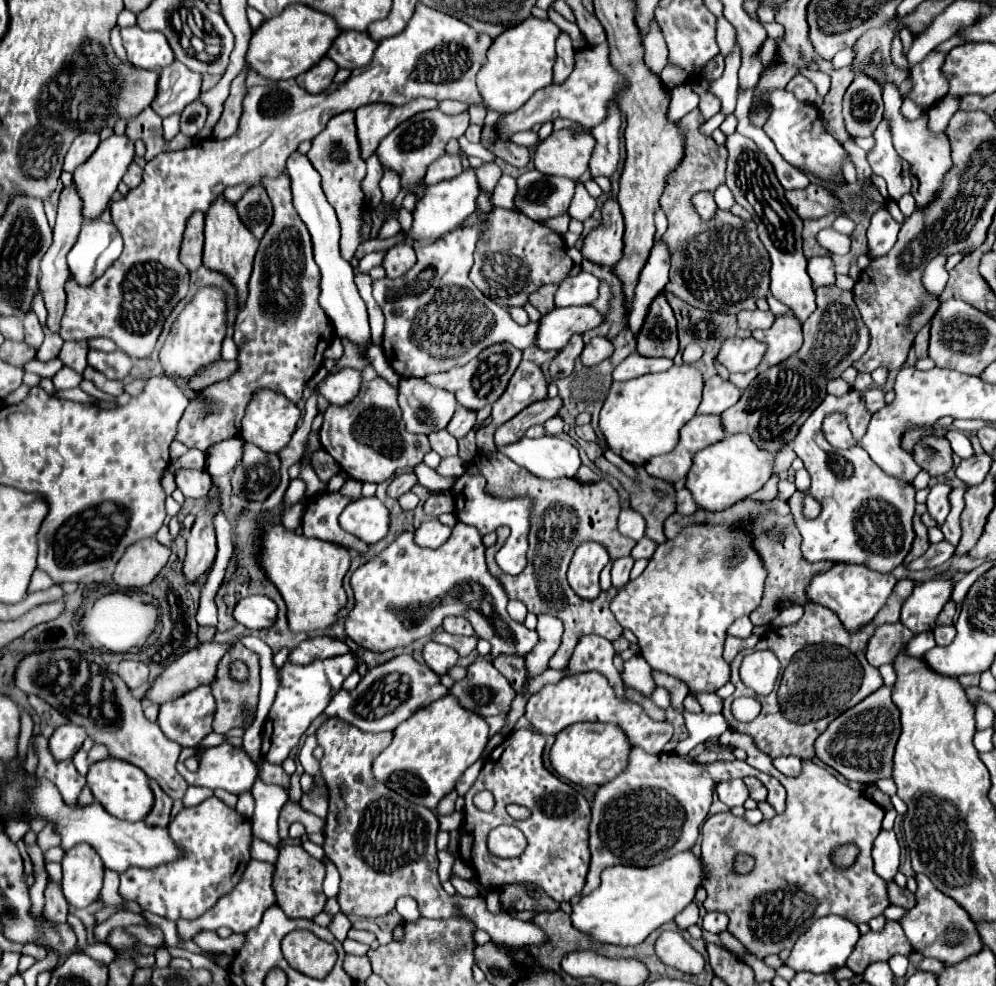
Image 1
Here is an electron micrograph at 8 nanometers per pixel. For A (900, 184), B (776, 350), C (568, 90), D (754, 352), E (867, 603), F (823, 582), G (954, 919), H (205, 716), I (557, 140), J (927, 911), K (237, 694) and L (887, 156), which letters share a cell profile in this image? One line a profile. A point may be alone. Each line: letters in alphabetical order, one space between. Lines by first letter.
A L
B
C
D
E F
G J
H
I
K

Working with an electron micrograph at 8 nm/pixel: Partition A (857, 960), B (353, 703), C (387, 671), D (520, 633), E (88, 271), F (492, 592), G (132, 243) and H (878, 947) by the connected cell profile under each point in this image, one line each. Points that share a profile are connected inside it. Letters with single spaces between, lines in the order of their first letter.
A H
B C
D F
E
G

